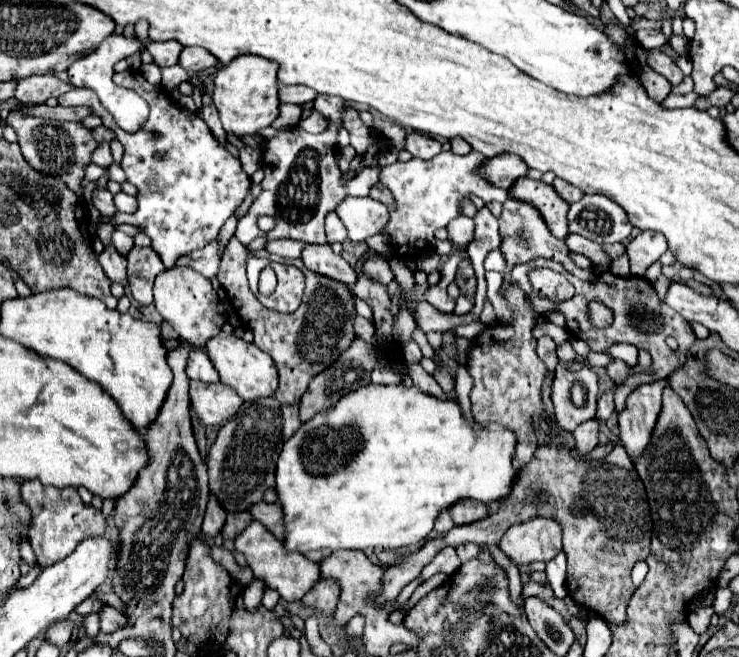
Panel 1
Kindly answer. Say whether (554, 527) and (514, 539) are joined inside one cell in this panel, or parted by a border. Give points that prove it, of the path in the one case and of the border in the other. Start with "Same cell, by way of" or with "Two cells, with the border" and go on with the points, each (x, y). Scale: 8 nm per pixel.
Same cell, by way of (518, 533)

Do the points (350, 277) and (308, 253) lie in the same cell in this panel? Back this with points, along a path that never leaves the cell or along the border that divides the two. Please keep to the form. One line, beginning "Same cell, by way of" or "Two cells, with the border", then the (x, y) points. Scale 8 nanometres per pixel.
Same cell, by way of (342, 265)

